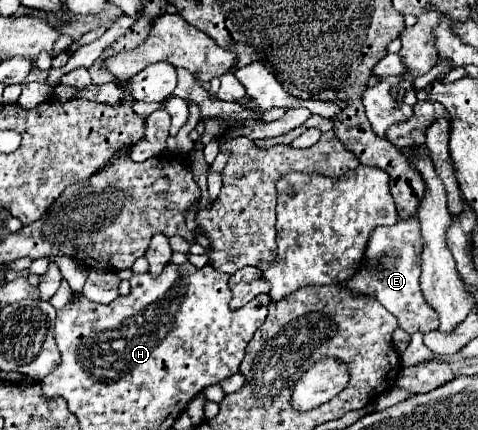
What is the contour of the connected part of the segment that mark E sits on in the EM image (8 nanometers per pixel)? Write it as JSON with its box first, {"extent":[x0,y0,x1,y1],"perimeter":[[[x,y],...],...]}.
{"extent":[343,218,439,334],"perimeter":[[[417,218],[399,220],[393,226],[379,226],[371,232],[365,256],[357,272],[343,282],[345,290],[351,290],[355,296],[373,296],[379,300],[397,320],[399,328],[409,334],[415,332],[431,332],[439,324],[437,314],[431,306],[427,306],[421,288],[419,288],[419,274],[421,274],[421,230]]]}

